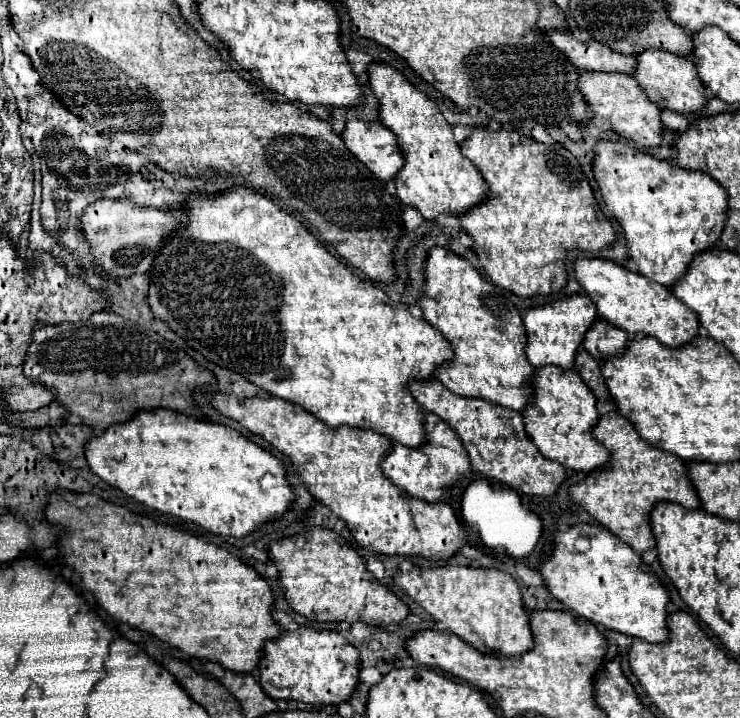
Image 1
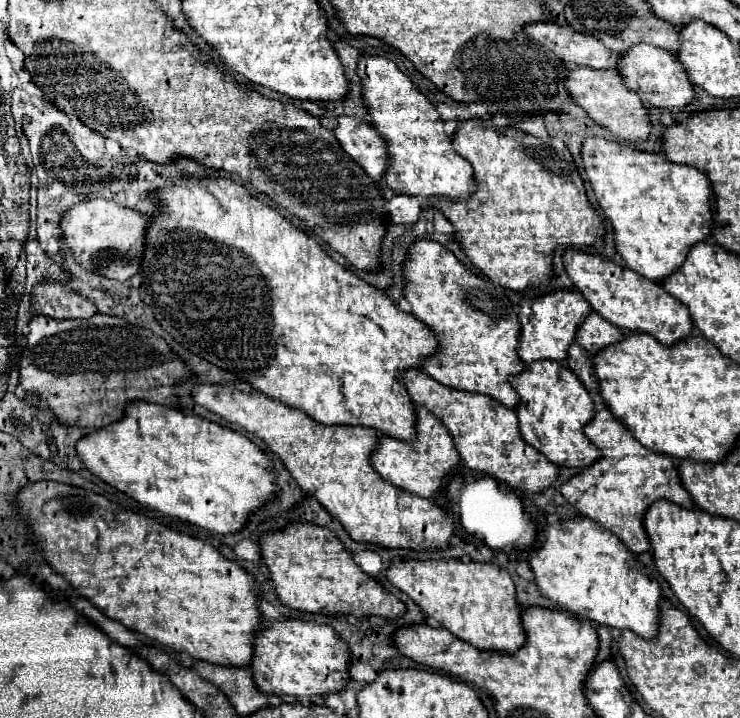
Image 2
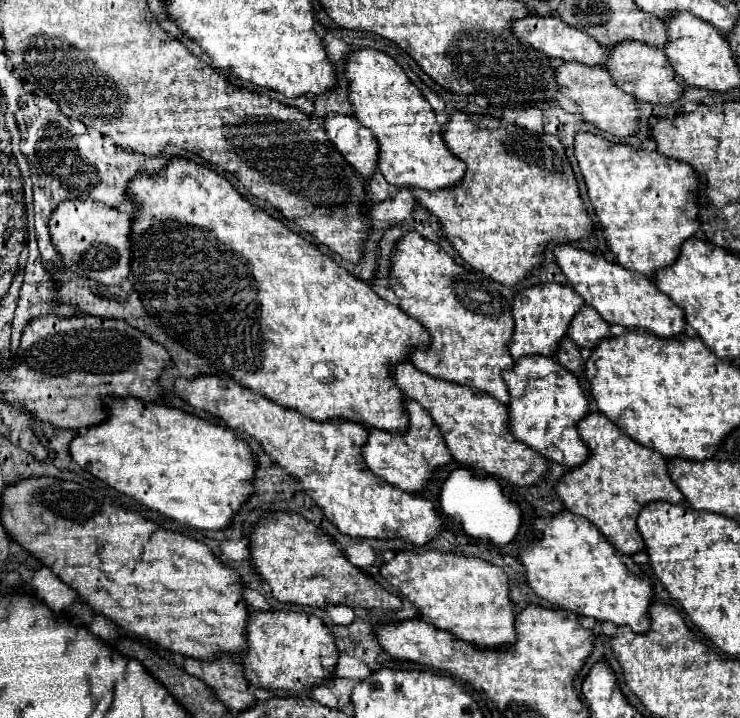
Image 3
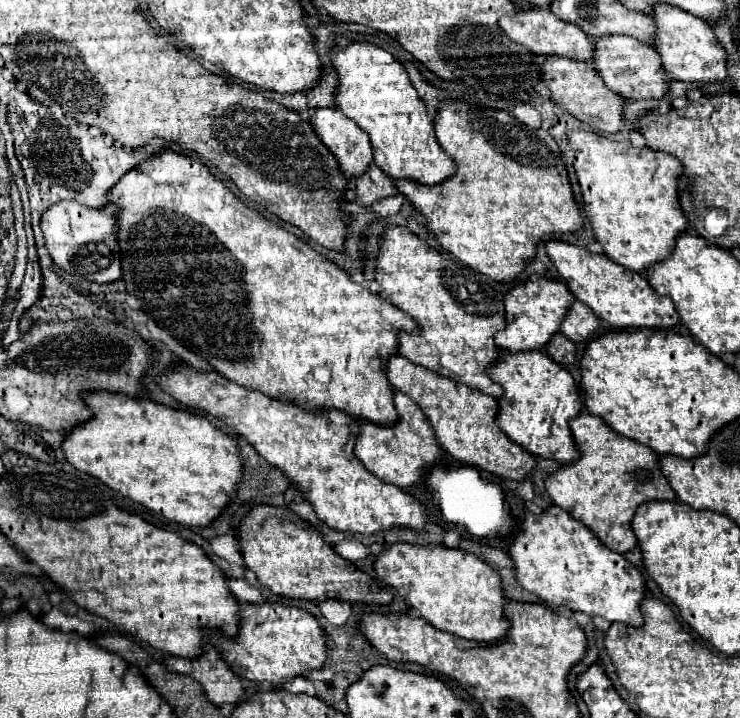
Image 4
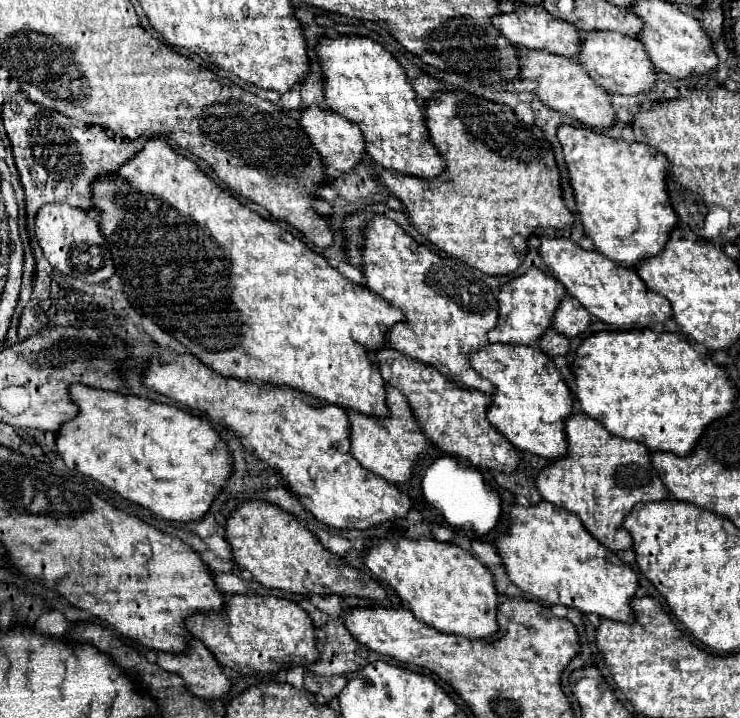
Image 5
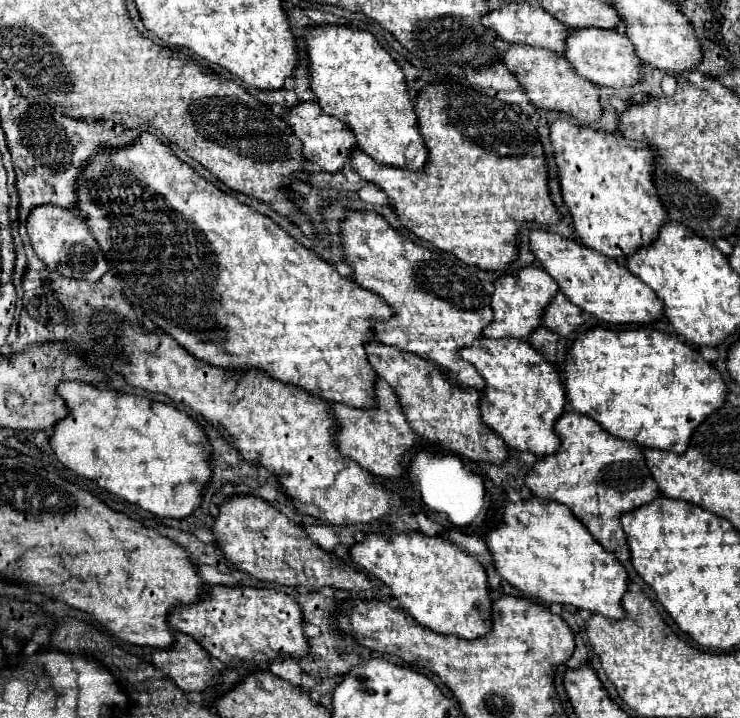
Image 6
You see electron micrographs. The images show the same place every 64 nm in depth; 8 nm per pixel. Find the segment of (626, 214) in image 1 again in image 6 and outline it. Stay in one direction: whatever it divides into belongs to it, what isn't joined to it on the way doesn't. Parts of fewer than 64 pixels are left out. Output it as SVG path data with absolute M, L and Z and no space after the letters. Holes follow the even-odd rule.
M556 120L550 126L550 144L554 148L554 162L558 166L562 200L584 246L594 248L614 260L622 260L658 236L660 226L666 222L666 210L662 208L652 186L654 154L648 144L640 140L628 140L616 132L610 134L590 126L576 126L568 120Z

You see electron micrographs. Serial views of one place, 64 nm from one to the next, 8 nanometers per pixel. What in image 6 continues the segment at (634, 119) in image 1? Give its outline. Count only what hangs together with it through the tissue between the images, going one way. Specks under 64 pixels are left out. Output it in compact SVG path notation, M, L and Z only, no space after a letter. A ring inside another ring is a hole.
M510 44L504 52L500 52L500 62L506 64L506 68L516 76L522 92L528 96L532 106L566 112L578 118L582 124L592 124L600 118L602 106L598 102L594 84L578 76L560 54L542 48L530 48L526 44Z

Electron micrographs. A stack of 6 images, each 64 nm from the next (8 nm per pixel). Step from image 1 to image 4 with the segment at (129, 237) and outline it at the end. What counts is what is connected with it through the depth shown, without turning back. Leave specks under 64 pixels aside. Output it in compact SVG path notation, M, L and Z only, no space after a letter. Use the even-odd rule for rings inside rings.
M72 200L58 202L42 214L40 230L44 234L44 246L60 270L98 284L108 284L122 276L116 244L116 220L112 214L82 206Z

